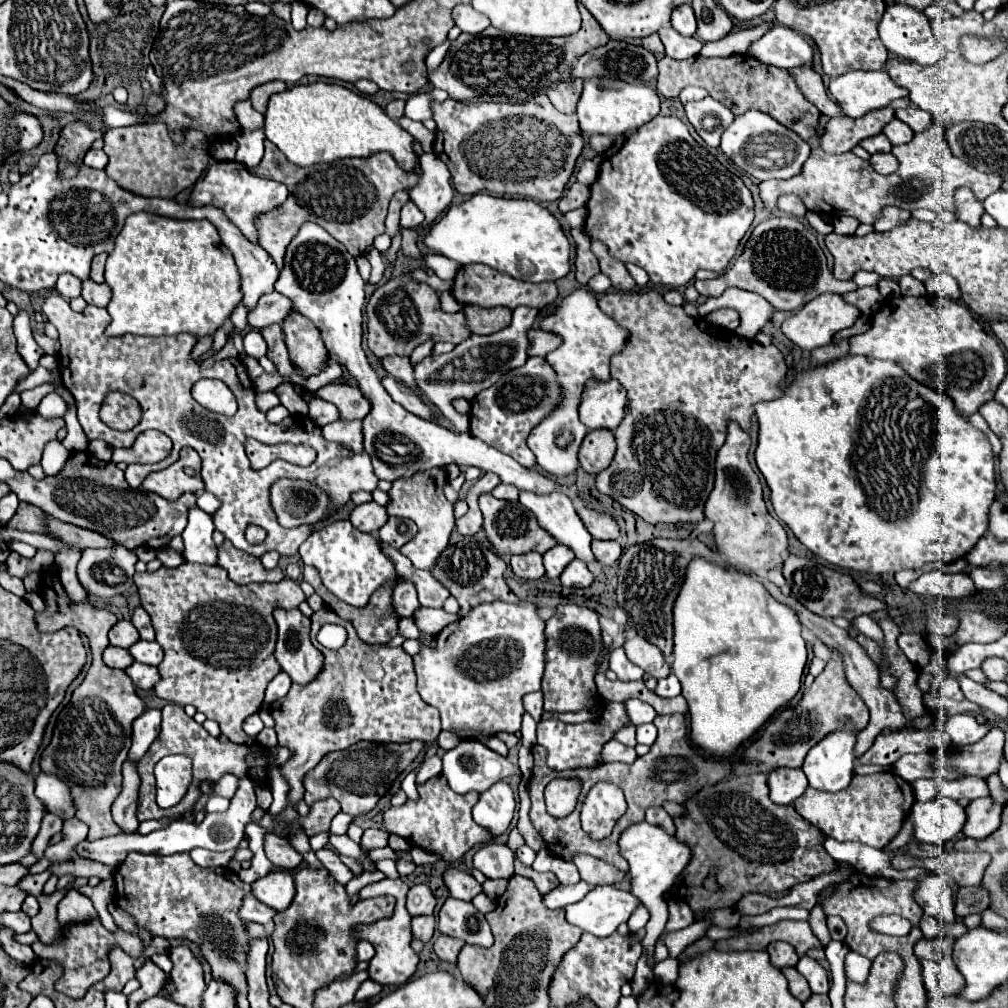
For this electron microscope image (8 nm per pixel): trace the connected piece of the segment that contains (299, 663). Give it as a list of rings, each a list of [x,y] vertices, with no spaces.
[[[281,606],[273,610],[273,616],[279,626],[279,640],[275,650],[277,662],[293,682],[311,682],[311,678],[319,674],[319,666],[323,666],[323,656],[309,638],[311,620],[303,616],[299,608],[285,610]]]

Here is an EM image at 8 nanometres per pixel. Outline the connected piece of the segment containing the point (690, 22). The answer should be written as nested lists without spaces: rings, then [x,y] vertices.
[[[683,4],[683,6],[675,8],[673,16],[671,16],[671,24],[673,24],[673,28],[679,34],[683,34],[683,36],[695,36],[697,22],[695,22],[695,14],[693,14],[691,4]]]

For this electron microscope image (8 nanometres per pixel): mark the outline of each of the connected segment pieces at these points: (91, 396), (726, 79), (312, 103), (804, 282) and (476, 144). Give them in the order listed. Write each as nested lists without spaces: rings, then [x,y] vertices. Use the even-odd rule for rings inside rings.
[[[57,292],[47,296],[47,300],[43,302],[43,314],[59,330],[61,380],[77,402],[77,416],[87,438],[89,440],[101,438],[111,448],[131,448],[135,438],[145,430],[159,430],[171,438],[173,450],[167,458],[155,464],[143,464],[143,466],[131,464],[125,470],[125,478],[131,488],[139,488],[147,474],[171,466],[171,462],[177,460],[181,448],[191,446],[193,450],[197,450],[197,454],[203,460],[201,476],[205,482],[205,490],[209,490],[223,502],[223,506],[213,516],[215,528],[227,540],[231,540],[233,546],[253,556],[263,556],[269,550],[277,550],[279,554],[293,556],[299,550],[301,542],[311,534],[311,526],[299,526],[299,528],[287,530],[279,526],[279,522],[275,522],[275,514],[267,498],[267,490],[271,488],[271,482],[275,482],[275,478],[299,478],[299,480],[315,482],[319,488],[329,490],[333,506],[343,506],[349,500],[351,492],[357,492],[357,490],[373,492],[377,488],[379,478],[373,474],[371,456],[367,452],[355,454],[347,446],[337,444],[337,442],[327,442],[321,434],[321,426],[317,426],[311,418],[287,416],[285,420],[281,420],[281,424],[267,422],[265,414],[255,404],[255,390],[247,390],[249,376],[241,358],[217,360],[211,368],[201,370],[199,360],[191,356],[191,350],[197,344],[197,338],[193,334],[177,334],[177,336],[163,336],[163,338],[129,336],[129,334],[105,336],[105,328],[111,322],[111,316],[105,308],[87,306],[83,312],[73,312],[69,302]],[[199,378],[225,380],[225,384],[231,388],[231,392],[235,394],[239,402],[237,414],[229,418],[215,416],[203,406],[199,406],[199,402],[191,396],[191,386]],[[111,390],[131,394],[141,404],[143,418],[139,426],[135,426],[135,430],[129,430],[129,432],[109,430],[109,426],[105,426],[99,420],[99,406],[105,394]],[[247,438],[259,438],[261,442],[267,442],[267,444],[277,444],[277,442],[309,444],[317,450],[317,460],[305,468],[293,466],[283,460],[275,460],[263,470],[253,470],[249,466],[249,460],[243,448]],[[251,524],[261,526],[267,532],[261,544],[249,544],[245,540],[245,530]]]
[[[663,56],[659,60],[659,76],[657,76],[657,90],[665,98],[675,98],[685,86],[701,86],[707,88],[711,96],[723,102],[735,116],[755,108],[775,116],[777,122],[789,126],[789,130],[797,132],[803,140],[809,140],[815,134],[819,124],[821,112],[803,96],[799,88],[793,84],[793,78],[773,66],[765,66],[751,56],[731,56],[731,58],[687,58],[687,60],[673,60]]]
[[[315,82],[309,86],[299,84],[291,90],[271,96],[269,108],[265,114],[265,134],[267,134],[267,140],[271,140],[297,166],[311,166],[315,162],[333,162],[333,160],[351,158],[351,156],[367,158],[383,150],[389,152],[399,164],[399,168],[403,168],[405,172],[415,172],[419,164],[419,154],[413,150],[411,134],[407,134],[397,122],[393,122],[381,106],[337,84],[325,84],[325,82]]]
[[[771,216],[763,220],[729,270],[715,280],[695,280],[701,296],[721,296],[731,286],[761,294],[775,310],[797,310],[823,292],[845,294],[858,288],[855,282],[843,282],[831,274],[815,234],[795,216]]]
[[[537,94],[525,102],[457,102],[447,98],[445,102],[431,102],[431,110],[437,122],[435,154],[447,164],[459,194],[471,196],[487,190],[499,196],[517,194],[537,202],[555,202],[563,196],[575,162],[585,148],[577,114],[559,112],[545,94]]]

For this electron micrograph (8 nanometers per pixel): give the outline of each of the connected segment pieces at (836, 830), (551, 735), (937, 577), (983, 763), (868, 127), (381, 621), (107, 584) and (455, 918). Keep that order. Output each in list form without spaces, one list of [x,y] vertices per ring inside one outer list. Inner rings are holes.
[[[893,772],[871,774],[871,776],[855,774],[845,790],[831,794],[807,788],[803,796],[799,796],[793,802],[795,810],[827,836],[839,842],[853,840],[873,848],[885,848],[895,838],[913,804],[915,804],[913,788],[909,788],[909,784],[905,788],[905,780]],[[905,800],[907,800],[907,810],[905,810]]]
[[[611,702],[607,704],[603,718],[599,722],[583,722],[583,724],[565,724],[557,718],[541,720],[537,724],[537,744],[541,744],[547,750],[547,766],[551,770],[563,772],[563,770],[577,770],[577,768],[597,768],[603,764],[601,760],[601,748],[615,738],[615,732],[623,726],[631,724],[625,704],[623,702]]]
[[[941,570],[927,572],[909,584],[909,590],[921,596],[937,598],[963,598],[975,594],[975,586],[969,574],[947,574]]]
[[[995,728],[981,742],[953,748],[949,750],[949,754],[945,754],[943,750],[935,752],[935,770],[957,772],[963,778],[969,776],[989,778],[991,774],[999,772],[1003,760],[1003,744],[1005,744],[1005,734],[1003,730]]]
[[[891,106],[873,110],[859,120],[853,120],[847,116],[831,118],[825,126],[823,136],[819,138],[819,146],[825,152],[849,152],[861,140],[879,134],[885,128],[885,124],[891,122],[893,118],[895,118],[895,112]]]
[[[305,566],[305,568],[303,568],[303,578],[305,578],[309,584],[313,584],[315,592],[317,592],[325,602],[327,602],[327,606],[329,606],[331,610],[335,610],[341,618],[347,618],[349,622],[353,622],[353,626],[355,626],[359,638],[363,638],[365,642],[371,642],[371,644],[387,644],[393,636],[397,636],[399,616],[397,616],[397,612],[393,610],[393,604],[391,604],[391,594],[393,594],[395,582],[387,582],[387,584],[383,584],[383,586],[376,590],[371,596],[369,606],[363,608],[363,610],[359,610],[359,608],[347,606],[345,602],[341,602],[339,598],[335,598],[335,596],[333,596],[333,594],[323,586],[321,576],[319,576],[319,570],[315,570],[313,566]]]
[[[119,544],[109,548],[87,548],[77,564],[77,576],[81,586],[91,596],[111,598],[115,594],[125,594],[133,584],[137,554]],[[105,570],[117,570],[119,580],[105,580]]]
[[[447,898],[441,906],[439,930],[451,938],[465,940],[467,944],[477,944],[483,948],[493,944],[493,934],[485,916],[471,902],[457,898]]]

